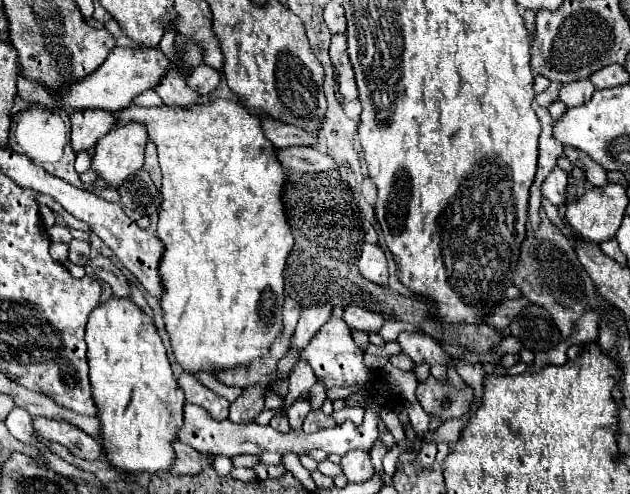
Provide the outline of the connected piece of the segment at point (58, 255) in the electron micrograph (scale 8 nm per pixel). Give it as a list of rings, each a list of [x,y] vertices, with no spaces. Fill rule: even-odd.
[[[54,241],[54,243],[50,245],[50,255],[52,255],[56,261],[60,261],[60,263],[68,261],[68,243]]]

